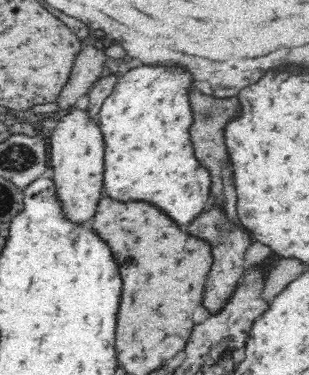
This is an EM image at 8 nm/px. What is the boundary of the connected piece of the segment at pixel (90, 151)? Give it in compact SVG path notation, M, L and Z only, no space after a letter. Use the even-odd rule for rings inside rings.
M79 108L72 109L64 115L58 122L50 137L50 166L52 167L52 185L54 185L54 195L61 206L61 214L68 223L76 228L84 228L90 225L97 212L97 205L102 197L103 182L103 160L104 160L104 141L102 133L98 129L97 123L92 121L85 110Z

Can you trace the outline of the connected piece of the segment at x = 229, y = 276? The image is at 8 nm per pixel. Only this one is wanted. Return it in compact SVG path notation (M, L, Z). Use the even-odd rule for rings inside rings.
M212 207L212 212L206 212L204 216L198 216L198 220L194 220L194 224L190 224L186 228L186 232L194 238L200 240L210 240L210 252L212 252L212 272L208 276L206 282L206 292L204 292L204 308L210 314L218 314L228 302L228 299L234 294L237 286L240 284L242 277L246 274L245 271L245 254L246 250L254 240L246 232L239 232L234 225L232 225L223 212L218 212L216 208Z

